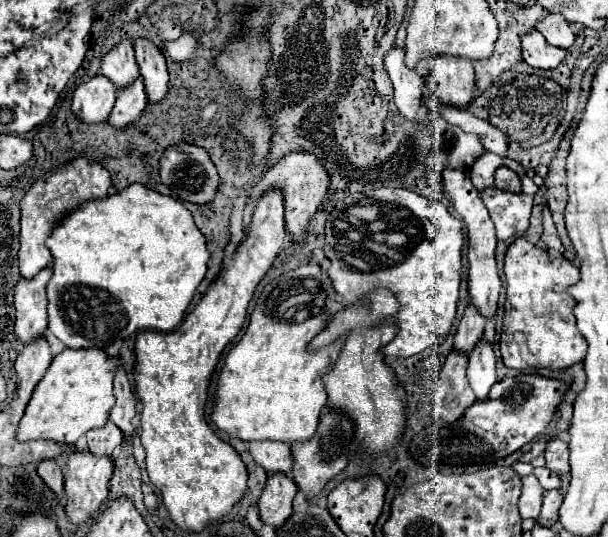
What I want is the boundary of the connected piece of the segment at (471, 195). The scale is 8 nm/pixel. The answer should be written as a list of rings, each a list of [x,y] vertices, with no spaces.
[[[447,167],[441,175],[437,172],[427,174],[427,182],[433,191],[437,193],[437,199],[444,197],[444,194],[451,197],[453,201],[453,209],[459,213],[459,217],[467,223],[467,239],[469,239],[469,295],[473,299],[473,303],[479,307],[483,317],[493,317],[493,313],[497,311],[497,295],[499,295],[499,273],[497,273],[497,265],[495,265],[495,245],[497,245],[497,237],[495,237],[495,225],[487,213],[487,207],[481,203],[479,191],[473,187],[469,173],[457,171]]]

